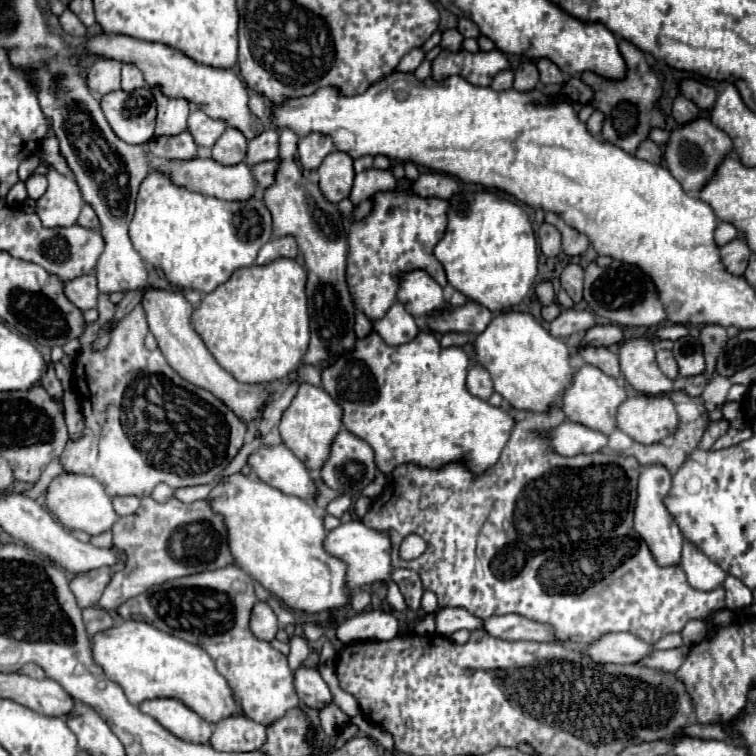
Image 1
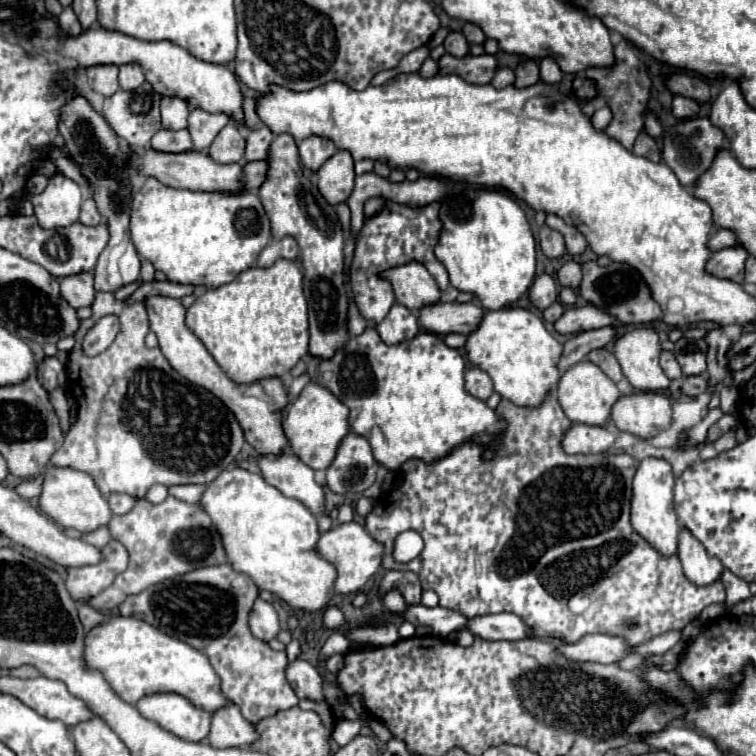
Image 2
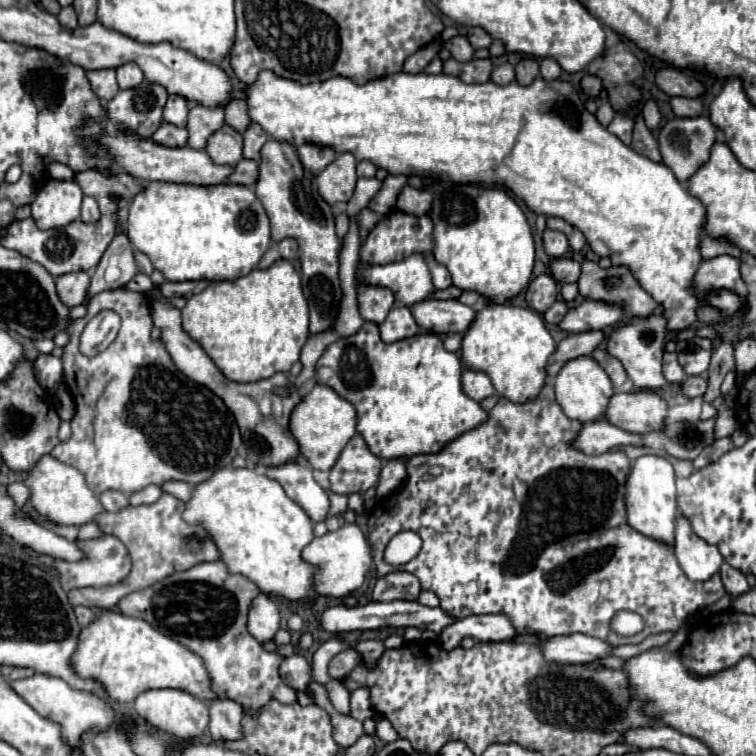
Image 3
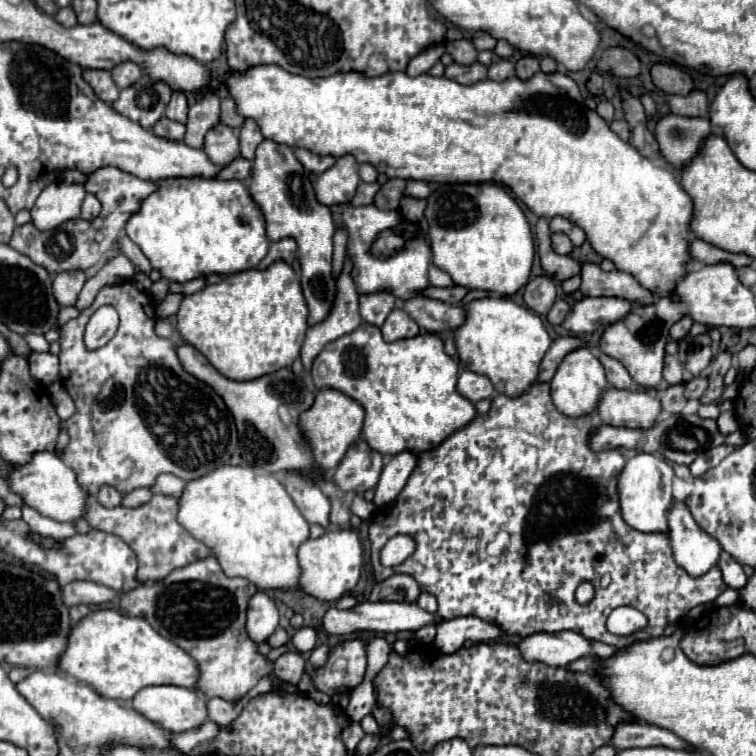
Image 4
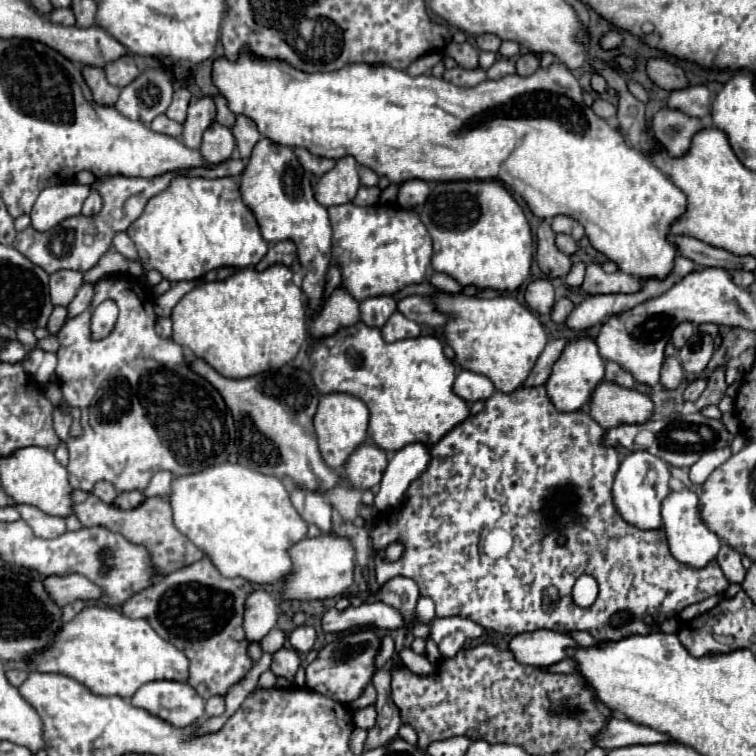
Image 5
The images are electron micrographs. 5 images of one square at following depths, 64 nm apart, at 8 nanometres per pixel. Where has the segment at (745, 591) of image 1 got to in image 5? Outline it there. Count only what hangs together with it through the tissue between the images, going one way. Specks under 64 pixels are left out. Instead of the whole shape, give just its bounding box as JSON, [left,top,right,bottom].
[716,544,746,584]

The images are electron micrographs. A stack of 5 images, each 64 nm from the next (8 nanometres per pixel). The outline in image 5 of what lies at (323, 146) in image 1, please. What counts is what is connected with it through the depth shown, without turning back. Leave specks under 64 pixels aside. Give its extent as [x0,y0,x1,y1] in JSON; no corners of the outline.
[294,148,336,176]

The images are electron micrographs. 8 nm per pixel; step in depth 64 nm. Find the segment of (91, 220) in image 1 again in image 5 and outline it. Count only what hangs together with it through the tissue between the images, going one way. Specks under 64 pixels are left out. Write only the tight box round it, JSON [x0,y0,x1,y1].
[82,192,102,216]

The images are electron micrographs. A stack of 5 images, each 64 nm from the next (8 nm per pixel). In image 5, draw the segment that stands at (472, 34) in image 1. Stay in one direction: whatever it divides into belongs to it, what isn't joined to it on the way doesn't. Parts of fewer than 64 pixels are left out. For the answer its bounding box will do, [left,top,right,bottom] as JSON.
[476,34,502,52]

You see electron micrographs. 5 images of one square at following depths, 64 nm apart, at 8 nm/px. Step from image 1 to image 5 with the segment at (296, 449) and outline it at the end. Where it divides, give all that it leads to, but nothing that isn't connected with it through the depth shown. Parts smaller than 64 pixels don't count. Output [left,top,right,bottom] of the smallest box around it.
[314,394,368,468]

